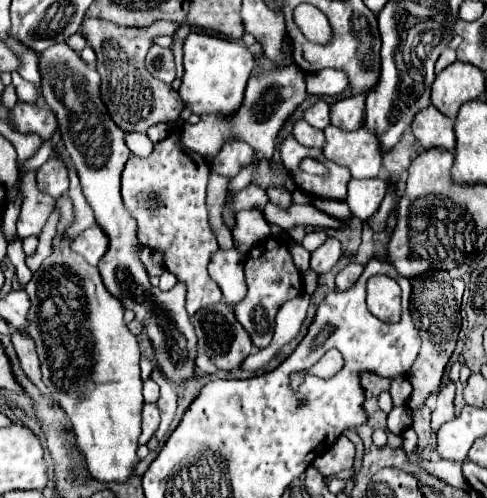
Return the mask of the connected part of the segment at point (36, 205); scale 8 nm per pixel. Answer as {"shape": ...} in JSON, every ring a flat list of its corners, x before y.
{"shape":[[30,171,22,177,22,187,24,191,24,203,22,211,18,217,18,235,24,237,38,237,48,215,54,209,54,199,50,195,44,195,36,191,36,171]]}

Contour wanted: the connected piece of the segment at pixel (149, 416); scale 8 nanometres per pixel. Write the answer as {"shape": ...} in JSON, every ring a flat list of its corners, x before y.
{"shape":[[146,403,144,409,142,409,142,433,140,433,140,439,138,439,140,445,146,445,150,441,150,437,154,437,156,429,158,429,158,423,160,423,158,407]]}

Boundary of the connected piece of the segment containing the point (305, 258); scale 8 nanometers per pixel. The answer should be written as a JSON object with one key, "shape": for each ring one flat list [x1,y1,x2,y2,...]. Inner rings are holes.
{"shape":[[292,243,290,245,290,253,294,257,294,263,300,271,306,271,308,269,308,261,310,261,310,253,302,247,302,243]]}

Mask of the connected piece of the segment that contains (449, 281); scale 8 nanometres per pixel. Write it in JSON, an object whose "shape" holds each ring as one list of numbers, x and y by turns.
{"shape":[[426,271,422,275,416,275,410,279,412,293,410,293,410,313,414,319,414,325,420,333,422,347,418,353,418,359,412,363,410,371,406,373,406,379,410,385,414,385,414,391,408,399,410,409,420,409,428,395,438,393,444,369,454,353,456,339,460,333,460,303,464,293,464,281,450,277,448,271]]}

